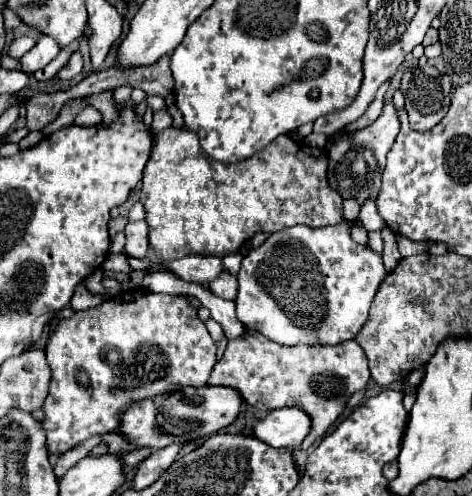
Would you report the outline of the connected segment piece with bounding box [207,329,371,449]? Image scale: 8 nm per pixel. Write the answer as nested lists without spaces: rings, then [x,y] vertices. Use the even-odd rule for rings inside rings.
[[[247,329],[247,337],[239,337],[239,341],[229,341],[227,349],[223,353],[223,357],[217,361],[217,365],[213,367],[213,373],[209,377],[207,385],[221,385],[221,387],[231,387],[235,389],[241,399],[259,409],[259,411],[273,411],[279,407],[299,407],[305,409],[305,413],[311,417],[311,431],[305,437],[300,447],[309,449],[313,445],[313,441],[317,437],[323,437],[325,431],[337,421],[337,417],[345,411],[349,397],[359,391],[365,389],[367,383],[371,379],[369,373],[369,361],[363,353],[363,349],[359,347],[357,341],[347,341],[343,345],[323,345],[323,349],[311,349],[311,345],[279,345],[267,337],[263,337],[261,333],[251,333]]]

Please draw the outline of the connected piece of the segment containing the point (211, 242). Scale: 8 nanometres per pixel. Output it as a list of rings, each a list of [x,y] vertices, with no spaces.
[[[167,127],[163,133],[155,135],[153,141],[153,151],[151,157],[145,165],[145,173],[143,173],[143,181],[141,181],[141,203],[145,207],[145,221],[149,225],[149,243],[153,247],[153,251],[157,253],[159,261],[171,261],[171,259],[181,259],[187,255],[217,255],[217,257],[225,257],[229,253],[237,253],[241,249],[241,245],[245,245],[255,233],[265,231],[265,233],[275,233],[279,229],[285,227],[293,227],[293,225],[307,225],[307,227],[325,227],[325,225],[337,225],[343,221],[343,199],[339,197],[339,193],[331,191],[329,183],[327,183],[327,153],[323,149],[313,149],[307,143],[295,143],[293,139],[289,139],[287,135],[277,137],[275,141],[271,141],[267,147],[263,147],[259,153],[255,153],[253,157],[247,157],[243,161],[237,163],[219,163],[211,157],[207,157],[207,153],[203,153],[201,145],[199,145],[199,137],[197,133],[189,133],[189,129],[177,129],[177,127]]]

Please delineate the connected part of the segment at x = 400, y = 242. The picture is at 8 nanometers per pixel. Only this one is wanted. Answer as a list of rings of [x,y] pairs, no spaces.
[[[397,237],[397,247],[399,247],[401,257],[427,253],[427,243],[417,243],[417,241],[411,241],[411,239],[407,239],[407,237]]]

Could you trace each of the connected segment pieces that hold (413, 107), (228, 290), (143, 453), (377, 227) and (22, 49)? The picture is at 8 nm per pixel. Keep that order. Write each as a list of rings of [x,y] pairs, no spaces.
[[[431,65],[407,67],[401,79],[401,93],[405,97],[405,111],[411,129],[429,131],[447,113],[451,103],[451,77],[439,73]]]
[[[223,271],[215,281],[209,283],[209,289],[211,289],[211,293],[215,293],[223,299],[235,299],[237,297],[237,277]]]
[[[133,449],[133,451],[129,451],[125,457],[123,457],[123,463],[127,465],[127,467],[135,467],[135,465],[139,465],[143,459],[147,459],[149,455],[153,453],[153,449]]]
[[[367,199],[363,205],[361,205],[361,211],[359,211],[359,221],[363,225],[365,231],[381,231],[385,227],[383,219],[379,217],[377,213],[377,205],[375,205],[375,199]]]
[[[27,35],[17,37],[17,39],[11,41],[11,45],[9,45],[9,49],[7,49],[7,55],[15,57],[15,59],[21,59],[33,45],[35,45],[35,39],[33,39],[33,37],[27,37]]]

